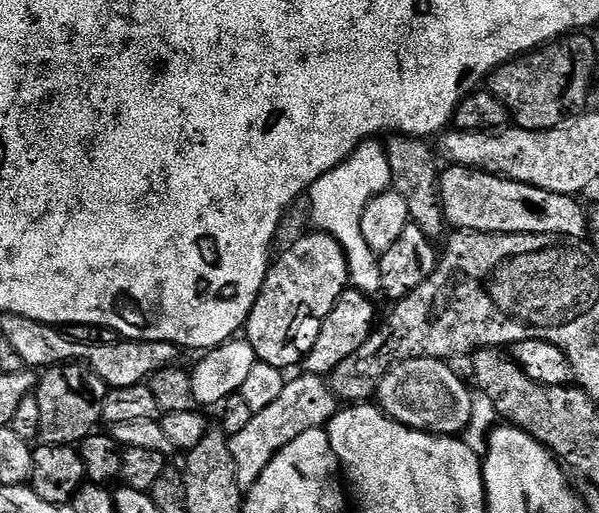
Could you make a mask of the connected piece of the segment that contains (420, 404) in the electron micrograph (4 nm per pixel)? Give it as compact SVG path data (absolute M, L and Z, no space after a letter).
M412 357L393 366L381 379L375 398L376 404L387 416L412 429L423 429L438 435L461 435L473 421L474 390L465 386L465 381L452 369L449 361L434 357Z

